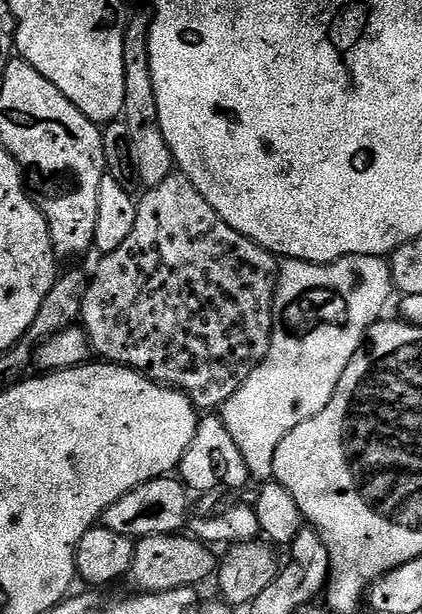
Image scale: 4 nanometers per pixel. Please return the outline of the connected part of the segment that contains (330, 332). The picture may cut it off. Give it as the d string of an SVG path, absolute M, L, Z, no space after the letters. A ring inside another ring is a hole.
M345 256L344 259L337 260L331 264L309 264L303 260L288 259L281 261L278 269L276 315L274 317L274 333L272 334L272 342L270 343L270 353L260 366L256 366L256 370L252 372L248 378L248 382L232 398L228 398L228 402L223 404L220 409L220 417L232 438L234 438L236 446L243 453L248 473L255 481L258 479L258 482L268 482L273 479L275 454L281 441L296 427L302 425L304 422L308 422L308 418L316 418L316 414L320 414L328 406L330 399L334 397L334 391L340 382L340 378L348 370L352 358L357 352L362 351L366 333L369 332L373 324L378 323L380 317L385 313L382 311L385 310L386 303L390 300L390 292L392 293L390 265L380 256Z

